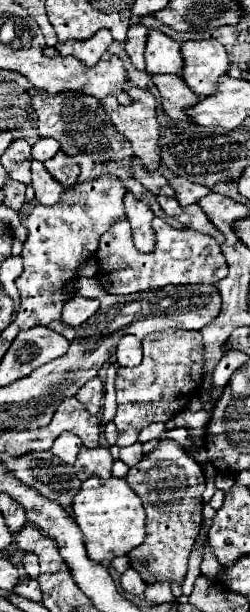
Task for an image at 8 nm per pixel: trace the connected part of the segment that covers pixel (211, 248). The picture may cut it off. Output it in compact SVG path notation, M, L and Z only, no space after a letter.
M127 219L113 223L107 233L99 239L99 249L95 257L99 259L97 281L105 293L129 295L137 291L161 289L165 285L193 285L193 283L219 283L227 277L227 261L219 249L219 243L209 235L193 229L173 229L163 219L153 219L155 249L143 255L133 245L133 233Z

